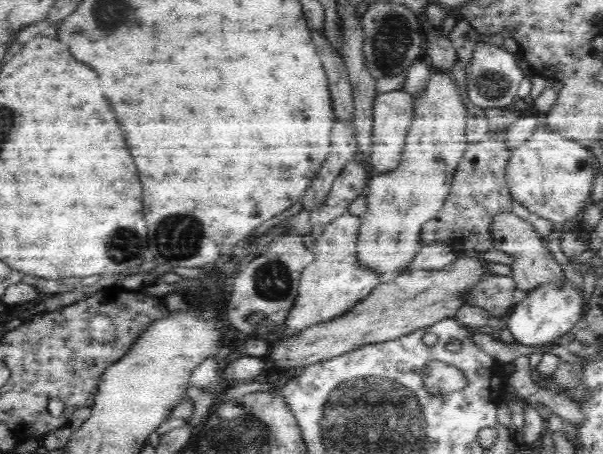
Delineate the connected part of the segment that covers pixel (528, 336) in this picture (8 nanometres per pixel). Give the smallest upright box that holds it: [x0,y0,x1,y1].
[503,282,583,347]

